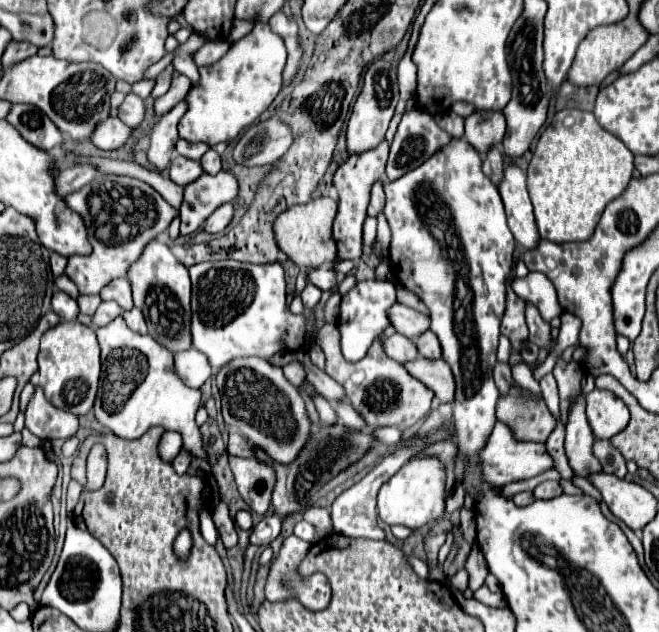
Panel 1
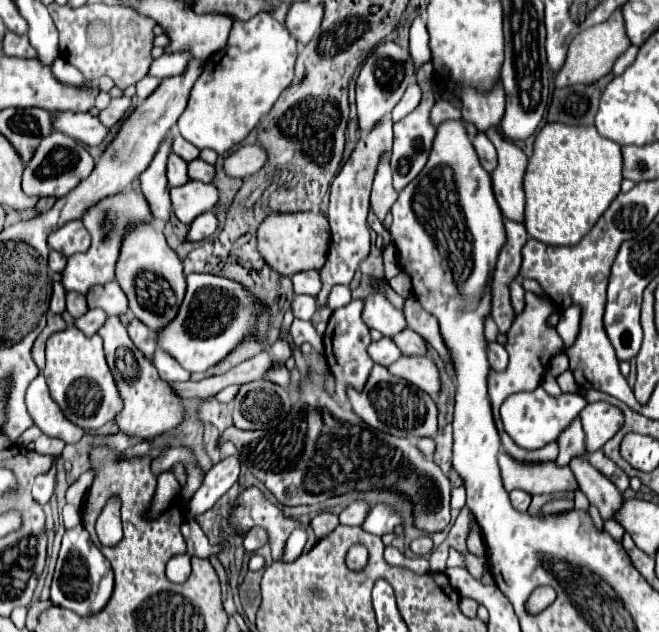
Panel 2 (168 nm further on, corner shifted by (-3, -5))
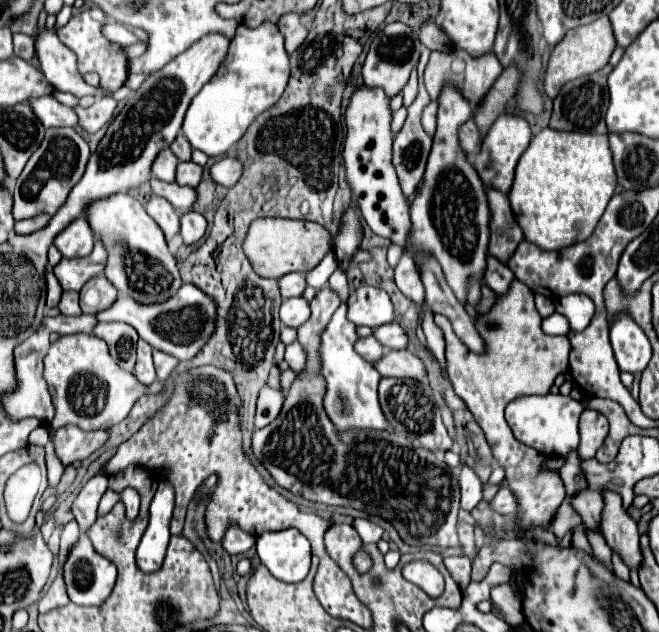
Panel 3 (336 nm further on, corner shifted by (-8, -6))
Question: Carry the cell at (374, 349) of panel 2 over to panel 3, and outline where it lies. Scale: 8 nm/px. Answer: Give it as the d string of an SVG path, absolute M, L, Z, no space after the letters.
M367 336L367 338L359 338L357 342L355 342L355 350L365 358L365 360L369 360L369 362L375 362L375 360L379 360L381 356L383 356L383 346L373 338L373 336Z

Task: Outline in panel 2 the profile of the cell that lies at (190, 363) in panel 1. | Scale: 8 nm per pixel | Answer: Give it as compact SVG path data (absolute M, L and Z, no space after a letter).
M156 349L152 361L164 381L190 381L190 371L180 367L180 363L172 355L166 355L166 351Z

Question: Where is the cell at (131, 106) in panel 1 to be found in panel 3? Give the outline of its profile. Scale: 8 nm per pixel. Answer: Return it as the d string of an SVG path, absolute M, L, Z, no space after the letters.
M109 96L101 98L101 100L95 100L95 104L89 106L89 108L75 106L75 112L79 116L79 126L85 132L95 134L101 126L105 126L113 118L115 108L117 108L117 102L113 98L109 98Z

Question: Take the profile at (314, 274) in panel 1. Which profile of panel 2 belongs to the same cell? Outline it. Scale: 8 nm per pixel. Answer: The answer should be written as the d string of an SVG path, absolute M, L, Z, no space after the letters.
M302 271L302 273L296 273L292 277L292 283L294 283L294 293L306 293L306 295L318 295L318 291L322 289L322 281L320 281L320 275L318 271Z

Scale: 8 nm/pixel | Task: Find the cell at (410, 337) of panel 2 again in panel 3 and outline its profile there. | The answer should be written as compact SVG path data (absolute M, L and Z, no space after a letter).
M397 322L375 328L373 336L381 342L381 346L385 350L403 350L403 348L407 348L407 334L403 332L403 328Z

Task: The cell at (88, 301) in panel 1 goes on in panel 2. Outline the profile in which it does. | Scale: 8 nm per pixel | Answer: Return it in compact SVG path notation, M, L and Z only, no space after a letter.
M70 291L66 295L66 311L72 315L72 317L80 317L88 311L88 303L86 303L86 297L76 293L76 291Z

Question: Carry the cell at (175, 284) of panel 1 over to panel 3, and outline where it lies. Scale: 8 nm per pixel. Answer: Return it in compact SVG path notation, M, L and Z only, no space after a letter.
M127 192L105 196L103 200L95 200L95 204L87 204L85 216L97 240L101 240L107 248L105 276L121 294L127 294L137 302L151 304L163 302L179 290L183 282L177 270L177 262L167 248L161 228L145 212L137 198L129 196Z

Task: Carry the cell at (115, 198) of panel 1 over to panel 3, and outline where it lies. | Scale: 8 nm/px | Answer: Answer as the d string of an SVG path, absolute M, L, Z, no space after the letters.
M97 240L95 248L89 256L73 258L73 260L61 258L61 262L53 268L53 274L57 276L63 290L79 292L91 276L99 276L103 272L105 262L107 262L107 252L105 252L103 244Z

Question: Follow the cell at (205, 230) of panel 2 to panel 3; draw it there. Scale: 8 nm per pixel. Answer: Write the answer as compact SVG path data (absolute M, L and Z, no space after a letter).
M187 212L181 216L181 238L185 244L195 244L203 238L207 220L199 212Z

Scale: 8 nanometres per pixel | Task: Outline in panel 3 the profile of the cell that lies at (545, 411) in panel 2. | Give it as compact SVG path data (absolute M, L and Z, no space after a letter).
M547 394L547 396L523 396L513 400L505 410L505 420L511 426L515 438L545 456L567 456L579 444L579 416L583 412L581 402L561 396L561 394Z

